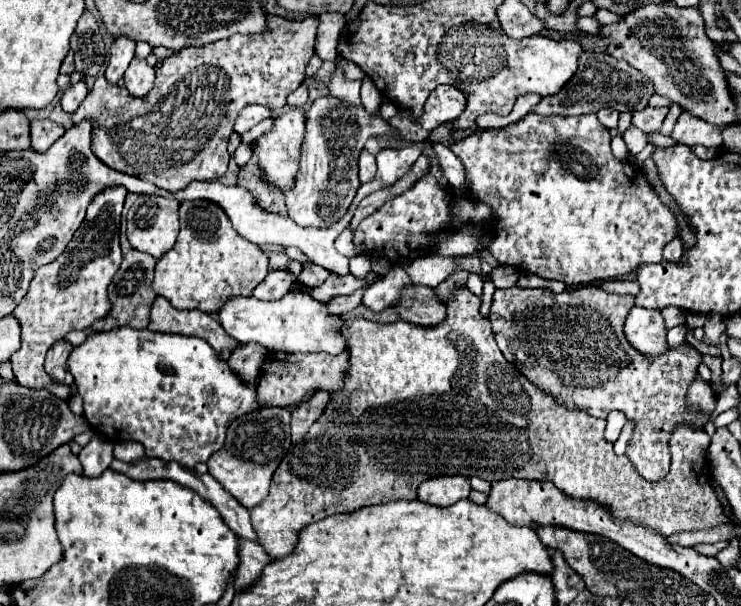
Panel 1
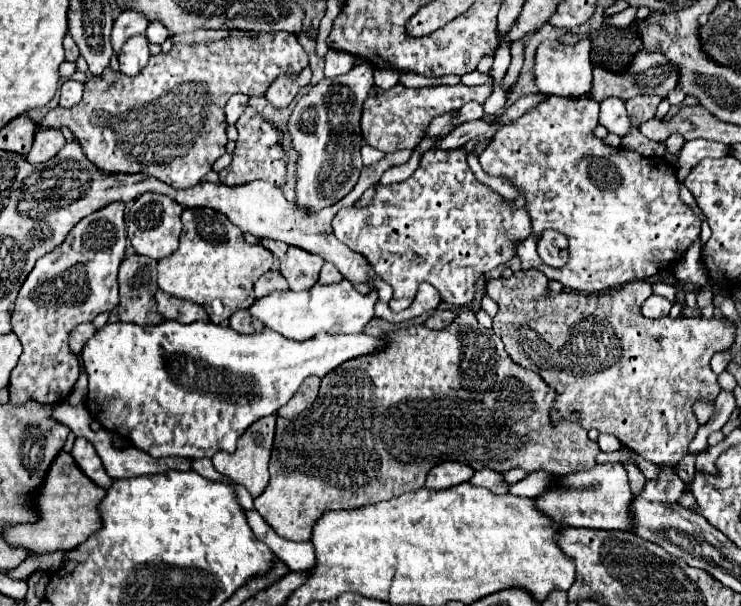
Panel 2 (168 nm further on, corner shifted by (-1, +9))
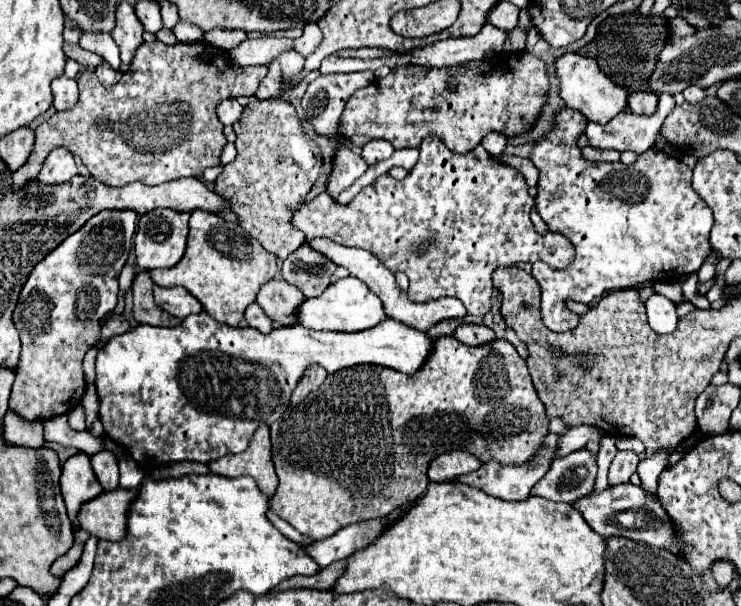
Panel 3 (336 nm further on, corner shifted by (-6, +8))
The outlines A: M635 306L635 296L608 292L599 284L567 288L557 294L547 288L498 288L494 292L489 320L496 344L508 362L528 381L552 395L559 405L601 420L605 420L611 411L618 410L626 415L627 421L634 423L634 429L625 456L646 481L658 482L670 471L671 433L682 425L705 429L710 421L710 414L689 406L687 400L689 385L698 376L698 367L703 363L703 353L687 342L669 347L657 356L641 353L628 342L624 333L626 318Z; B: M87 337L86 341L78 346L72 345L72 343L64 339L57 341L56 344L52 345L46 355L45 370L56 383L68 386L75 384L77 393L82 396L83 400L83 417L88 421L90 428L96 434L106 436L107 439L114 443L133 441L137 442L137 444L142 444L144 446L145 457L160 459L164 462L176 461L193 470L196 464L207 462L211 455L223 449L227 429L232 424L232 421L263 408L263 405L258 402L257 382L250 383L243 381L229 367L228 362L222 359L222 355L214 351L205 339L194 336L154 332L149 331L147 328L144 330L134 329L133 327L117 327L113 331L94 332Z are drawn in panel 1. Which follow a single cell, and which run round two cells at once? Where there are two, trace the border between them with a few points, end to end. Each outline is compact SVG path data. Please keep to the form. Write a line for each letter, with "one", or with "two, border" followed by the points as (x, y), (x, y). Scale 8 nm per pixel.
A: one
B: two, border (75, 346), (67, 359), (67, 366), (73, 376), (74, 383)

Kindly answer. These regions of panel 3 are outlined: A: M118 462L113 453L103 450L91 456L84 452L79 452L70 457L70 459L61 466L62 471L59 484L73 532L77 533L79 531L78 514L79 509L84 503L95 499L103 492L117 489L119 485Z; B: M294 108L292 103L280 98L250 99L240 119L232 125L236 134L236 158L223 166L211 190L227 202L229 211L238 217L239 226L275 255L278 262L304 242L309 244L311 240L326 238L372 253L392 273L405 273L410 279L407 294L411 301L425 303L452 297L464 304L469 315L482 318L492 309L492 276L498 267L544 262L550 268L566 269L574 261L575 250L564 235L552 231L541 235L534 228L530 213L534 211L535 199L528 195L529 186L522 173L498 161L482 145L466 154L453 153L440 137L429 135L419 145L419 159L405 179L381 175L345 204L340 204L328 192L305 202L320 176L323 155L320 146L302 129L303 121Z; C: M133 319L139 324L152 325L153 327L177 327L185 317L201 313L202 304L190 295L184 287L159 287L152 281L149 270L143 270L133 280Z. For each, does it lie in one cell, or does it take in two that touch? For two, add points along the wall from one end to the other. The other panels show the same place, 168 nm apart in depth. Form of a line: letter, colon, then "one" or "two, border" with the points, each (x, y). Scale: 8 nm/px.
A: two, border (90, 456), (90, 466), (103, 491)
B: two, border (304, 202), (292, 212), (290, 221), (303, 232), (305, 241)
C: two, border (155, 285), (152, 288), (154, 301), (164, 310), (182, 320)

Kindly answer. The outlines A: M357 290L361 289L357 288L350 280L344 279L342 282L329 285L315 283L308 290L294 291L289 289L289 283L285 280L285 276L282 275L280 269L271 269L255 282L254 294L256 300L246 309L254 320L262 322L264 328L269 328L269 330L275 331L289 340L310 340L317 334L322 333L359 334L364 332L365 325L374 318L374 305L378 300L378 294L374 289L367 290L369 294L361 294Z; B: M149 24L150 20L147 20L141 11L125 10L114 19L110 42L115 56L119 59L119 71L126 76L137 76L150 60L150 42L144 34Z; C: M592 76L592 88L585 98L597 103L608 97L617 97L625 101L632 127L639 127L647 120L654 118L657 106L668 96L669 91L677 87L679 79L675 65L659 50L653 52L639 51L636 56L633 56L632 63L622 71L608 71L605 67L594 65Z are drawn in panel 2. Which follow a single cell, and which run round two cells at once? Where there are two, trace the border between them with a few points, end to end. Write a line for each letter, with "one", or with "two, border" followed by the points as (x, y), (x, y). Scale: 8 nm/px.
A: two, border (288, 289), (270, 291), (266, 295), (256, 298)
B: two, border (143, 34), (139, 33), (130, 37), (120, 49), (119, 57)
C: two, border (663, 98), (656, 94), (640, 94), (629, 97), (625, 101)

